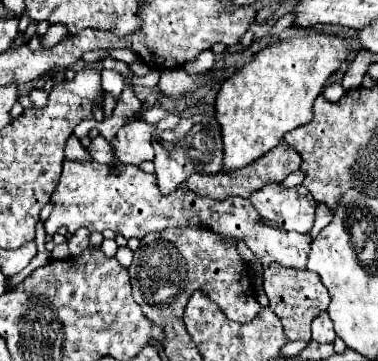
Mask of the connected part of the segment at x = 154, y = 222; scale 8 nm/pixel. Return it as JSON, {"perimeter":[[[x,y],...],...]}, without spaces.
{"perimeter":[[[65,159],[63,173],[55,193],[51,195],[53,211],[45,221],[47,235],[55,235],[59,227],[67,227],[73,235],[77,229],[87,227],[89,231],[105,231],[111,229],[121,233],[125,239],[143,239],[147,233],[163,231],[169,227],[187,227],[187,225],[203,225],[205,229],[217,231],[223,241],[237,245],[243,241],[253,255],[261,261],[263,269],[267,265],[279,263],[283,267],[305,269],[311,241],[307,235],[285,231],[281,227],[265,225],[265,221],[255,213],[255,207],[249,199],[231,197],[225,201],[211,201],[207,197],[197,197],[187,185],[181,185],[171,195],[161,195],[153,173],[143,173],[139,167],[121,167],[115,173],[109,173],[109,165],[101,165],[95,161],[77,161]]]}

